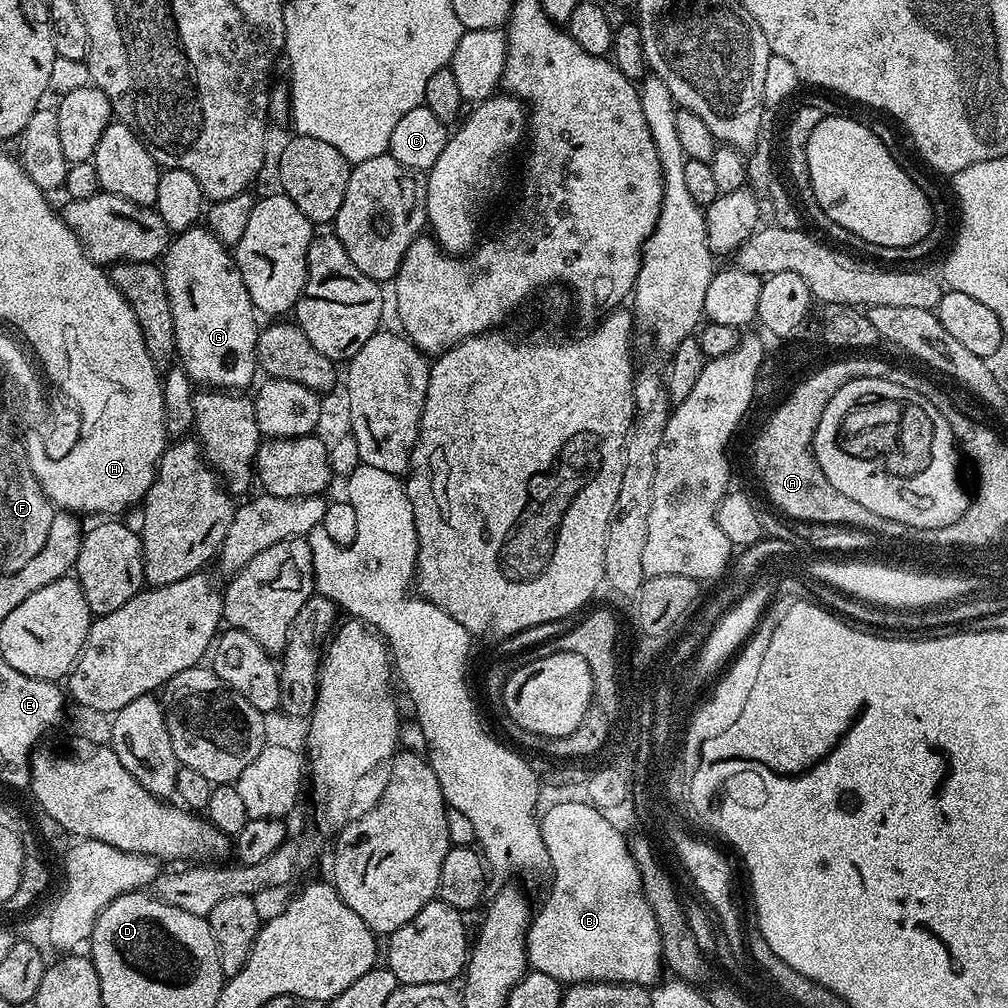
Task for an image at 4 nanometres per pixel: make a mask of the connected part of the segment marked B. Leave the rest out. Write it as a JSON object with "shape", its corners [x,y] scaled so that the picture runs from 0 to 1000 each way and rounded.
{"shape":[[[556,794],[548,798],[544,803],[539,803],[535,811],[536,826],[540,842],[544,845],[543,856],[548,857],[548,882],[540,893],[540,898],[531,902],[527,917],[524,918],[524,930],[522,931],[522,942],[524,943],[524,954],[529,964],[546,966],[546,970],[556,973],[557,977],[566,978],[568,976],[638,976],[647,978],[656,971],[657,949],[655,946],[655,928],[653,927],[653,915],[649,911],[649,903],[645,903],[645,895],[641,895],[641,887],[637,883],[635,865],[627,850],[627,842],[624,834],[619,834],[619,829],[602,813],[600,807],[587,798],[575,794]]]}

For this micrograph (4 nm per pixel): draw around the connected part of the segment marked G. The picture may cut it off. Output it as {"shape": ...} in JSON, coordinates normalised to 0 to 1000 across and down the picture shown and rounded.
{"shape":[[[204,224],[187,226],[168,241],[161,255],[161,269],[165,280],[165,292],[169,296],[169,308],[173,312],[175,353],[183,370],[191,382],[206,387],[242,387],[256,373],[254,359],[254,335],[256,311],[248,300],[244,280],[234,267],[231,251]]]}

